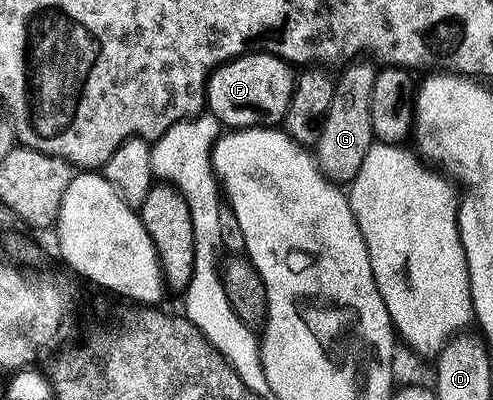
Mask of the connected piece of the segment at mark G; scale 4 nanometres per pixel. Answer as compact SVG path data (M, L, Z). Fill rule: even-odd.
M353 61L343 68L339 76L335 76L336 88L328 99L328 112L326 121L322 125L322 133L314 145L314 158L319 165L320 171L332 182L338 185L350 183L362 167L362 161L366 161L373 154L372 143L374 136L370 125L370 96L374 94L374 77L378 67L372 61Z

